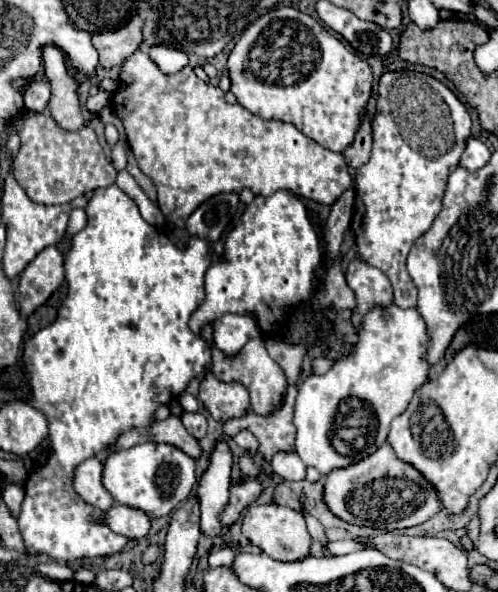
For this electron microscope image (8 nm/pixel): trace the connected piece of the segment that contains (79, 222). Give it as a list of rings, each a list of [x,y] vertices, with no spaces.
[[[77,208],[77,210],[73,210],[73,212],[71,212],[71,216],[69,216],[69,226],[67,226],[67,232],[69,232],[69,234],[77,234],[79,230],[83,230],[83,228],[85,228],[85,224],[87,224],[85,210]]]

